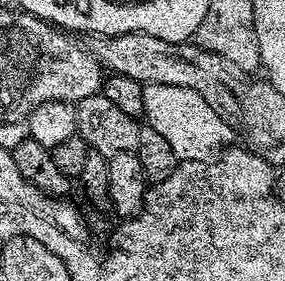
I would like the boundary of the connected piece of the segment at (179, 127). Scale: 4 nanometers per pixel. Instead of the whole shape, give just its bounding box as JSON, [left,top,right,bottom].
[144,83,234,161]

